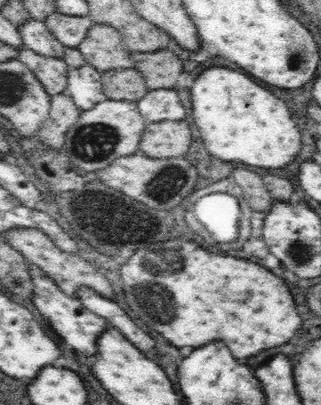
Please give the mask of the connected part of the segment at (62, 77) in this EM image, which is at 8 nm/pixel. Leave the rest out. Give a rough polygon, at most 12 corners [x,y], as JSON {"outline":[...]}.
{"outline":[[24,45],[17,59],[48,94],[66,92],[67,63]]}

